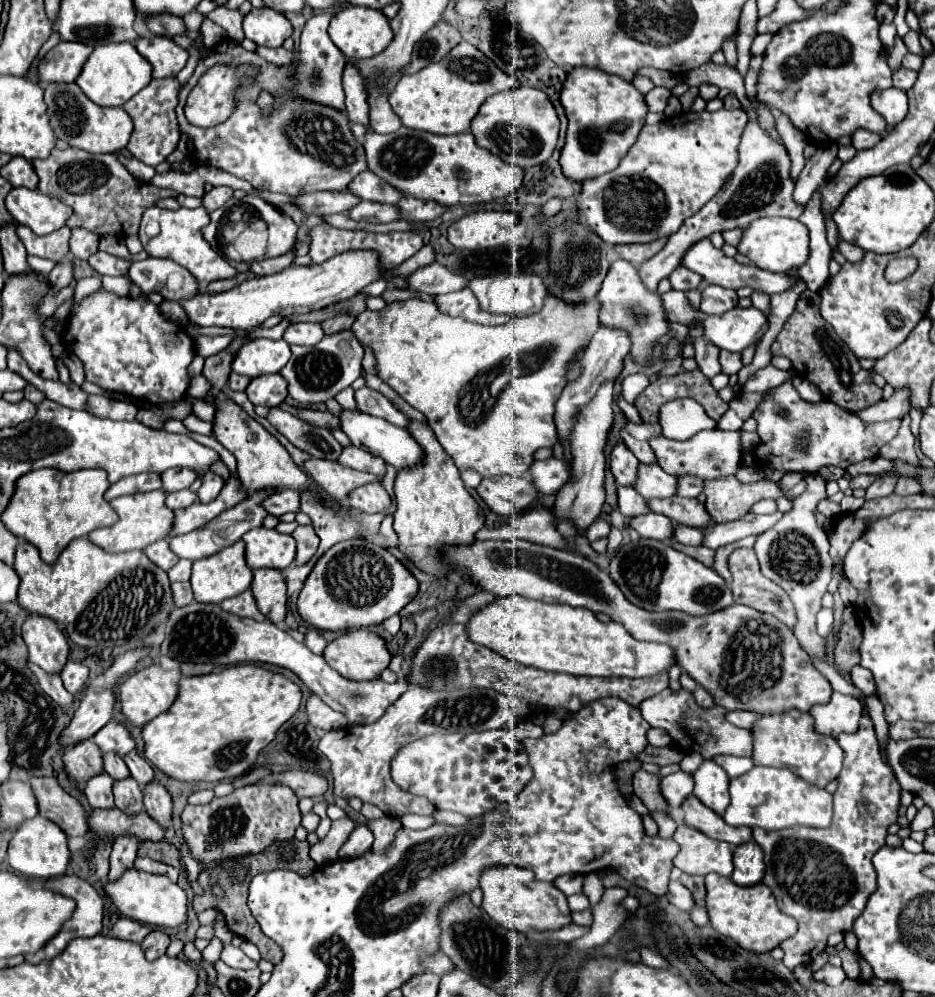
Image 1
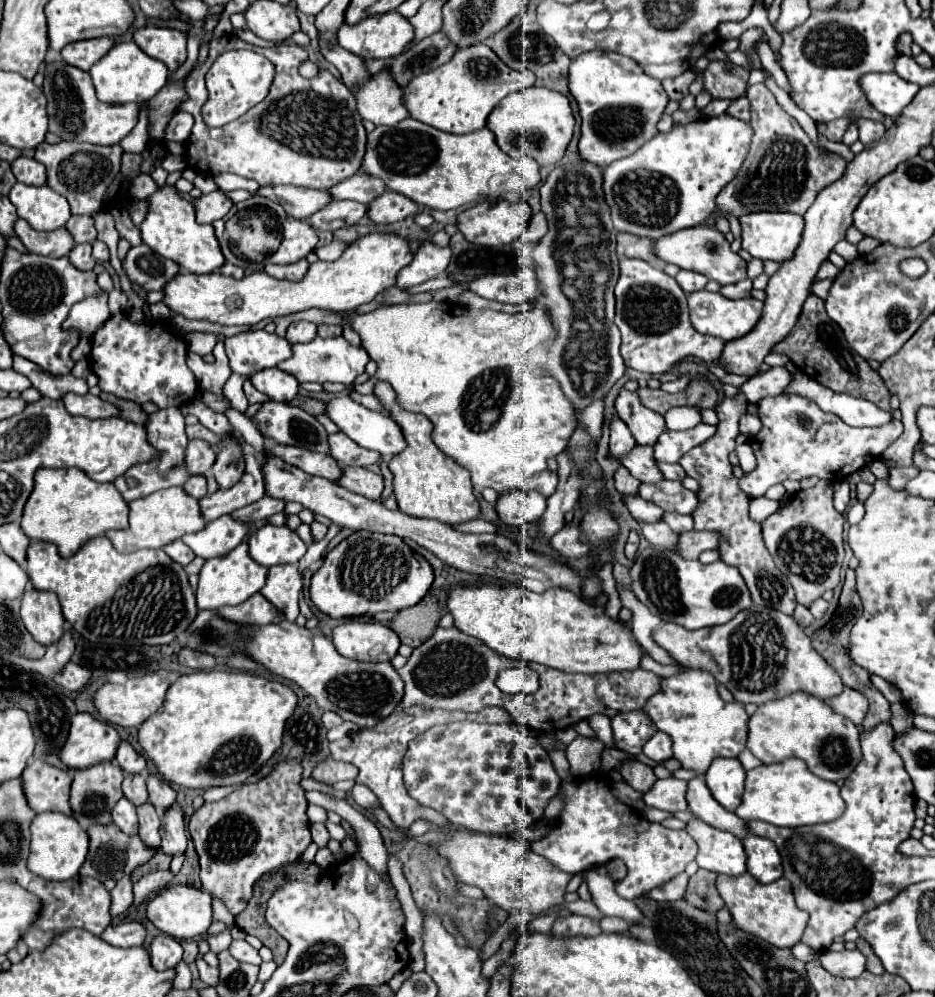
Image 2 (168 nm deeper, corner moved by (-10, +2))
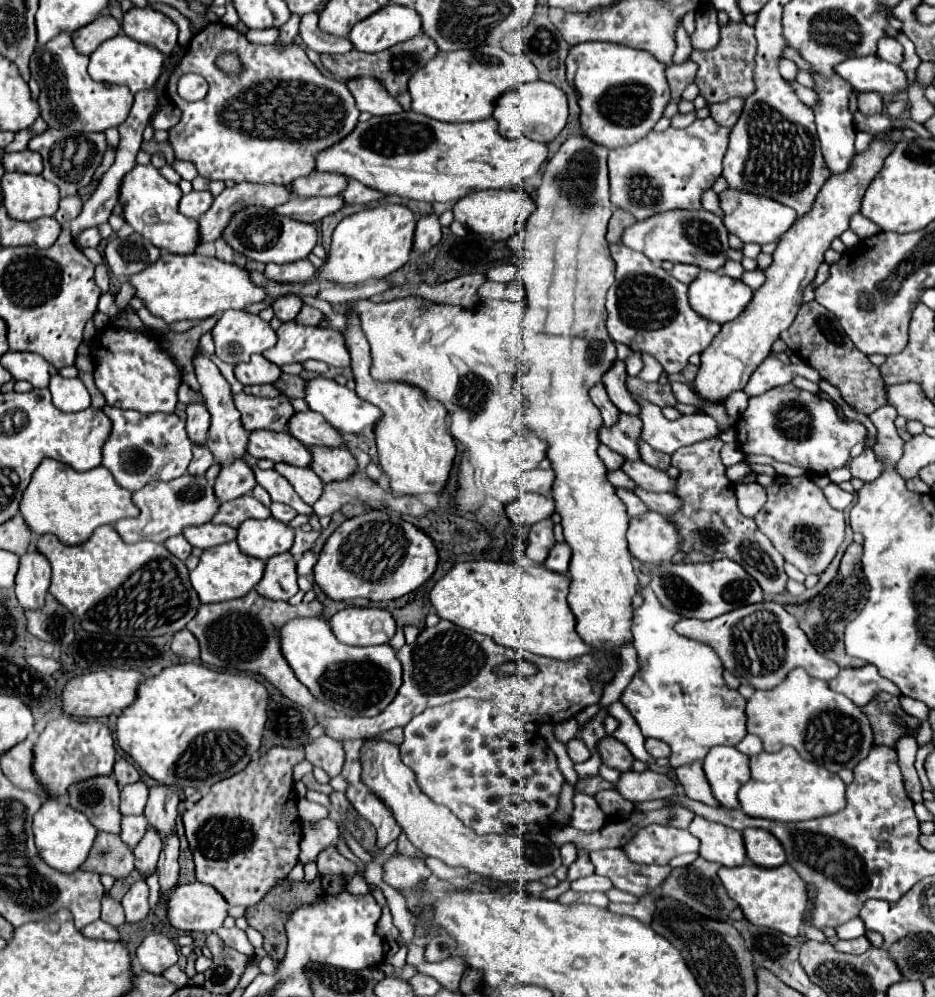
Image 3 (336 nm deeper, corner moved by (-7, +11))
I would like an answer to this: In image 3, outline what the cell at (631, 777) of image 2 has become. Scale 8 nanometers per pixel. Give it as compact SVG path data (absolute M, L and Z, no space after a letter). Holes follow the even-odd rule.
M603 737L599 743L597 743L597 751L601 755L601 761L607 765L607 767L613 767L613 769L619 769L619 771L629 771L631 769L631 763L633 763L633 755L631 751L617 739L613 737Z

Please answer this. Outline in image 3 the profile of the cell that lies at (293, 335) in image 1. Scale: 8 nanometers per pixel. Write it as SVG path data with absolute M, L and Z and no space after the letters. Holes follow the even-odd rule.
M285 295L285 297L279 297L273 301L273 311L275 311L275 317L279 317L281 321L293 321L295 315L299 313L303 301L297 297L297 295Z

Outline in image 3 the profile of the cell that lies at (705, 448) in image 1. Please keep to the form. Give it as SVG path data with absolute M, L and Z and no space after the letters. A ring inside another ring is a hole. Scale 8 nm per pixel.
M643 397L633 399L641 407L641 439L661 453L673 455L679 447L713 439L721 431L717 421L709 415L681 415L677 421L667 421L655 403L649 403Z

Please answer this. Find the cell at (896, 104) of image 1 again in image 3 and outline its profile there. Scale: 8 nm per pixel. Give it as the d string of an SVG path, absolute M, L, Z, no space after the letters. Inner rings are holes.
M877 55L851 57L835 67L835 73L843 77L855 91L895 93L905 87L907 77L899 65L891 65Z

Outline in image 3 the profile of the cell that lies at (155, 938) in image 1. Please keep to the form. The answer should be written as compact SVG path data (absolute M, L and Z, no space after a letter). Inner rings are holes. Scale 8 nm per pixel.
M147 935L137 947L137 959L147 973L161 975L165 969L177 963L177 949L171 939L165 935Z

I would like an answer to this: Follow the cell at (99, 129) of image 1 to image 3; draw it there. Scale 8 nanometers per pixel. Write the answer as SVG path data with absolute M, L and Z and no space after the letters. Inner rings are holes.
M71 33L55 35L49 43L37 47L35 53L31 55L31 59L29 59L31 77L35 77L39 87L41 87L37 103L41 109L41 117L45 119L45 123L49 127L69 129L69 131L105 131L109 127L119 127L127 119L127 113L133 105L131 91L123 85L107 85L107 83L93 81L87 73L87 65L89 65L89 57L75 51L73 41L71 41Z

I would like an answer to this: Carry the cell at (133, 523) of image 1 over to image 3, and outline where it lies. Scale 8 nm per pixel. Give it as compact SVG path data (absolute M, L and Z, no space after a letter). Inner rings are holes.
M189 475L171 479L167 483L147 483L143 489L133 493L133 501L139 507L139 517L135 519L119 519L115 523L117 533L125 543L137 543L143 539L163 543L173 535L179 535L189 525L203 525L211 521L215 511L219 509L219 501L213 493L213 485L205 479L205 475Z

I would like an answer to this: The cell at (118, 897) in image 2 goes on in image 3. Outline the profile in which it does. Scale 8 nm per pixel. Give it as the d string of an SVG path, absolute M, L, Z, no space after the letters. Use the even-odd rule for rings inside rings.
M103 897L103 907L101 907L101 919L113 927L119 927L125 917L123 917L123 907L121 903L109 899L109 897Z

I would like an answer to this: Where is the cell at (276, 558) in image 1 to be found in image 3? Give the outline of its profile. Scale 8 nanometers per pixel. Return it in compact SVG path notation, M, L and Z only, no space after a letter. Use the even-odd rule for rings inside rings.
M267 517L263 521L247 519L237 529L237 545L245 555L257 557L257 559L269 559L271 555L265 555L259 551L271 551L273 555L285 553L293 545L293 529L273 517Z

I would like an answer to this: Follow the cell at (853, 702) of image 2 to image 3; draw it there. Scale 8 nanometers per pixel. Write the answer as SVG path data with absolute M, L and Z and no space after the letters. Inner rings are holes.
M865 665L859 669L841 669L839 675L829 681L829 687L842 693L859 707L865 707L875 697L875 693L883 691L883 681L879 681L877 669L873 665Z

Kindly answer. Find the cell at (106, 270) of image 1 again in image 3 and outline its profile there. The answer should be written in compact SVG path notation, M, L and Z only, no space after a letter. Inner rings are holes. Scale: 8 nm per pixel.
M89 227L77 235L77 243L81 247L97 247L99 241L101 241L101 235L99 235L97 227Z

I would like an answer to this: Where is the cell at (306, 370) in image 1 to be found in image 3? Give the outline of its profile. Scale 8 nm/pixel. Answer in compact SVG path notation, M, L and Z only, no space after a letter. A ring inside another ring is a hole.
M295 321L281 323L281 327L277 329L277 345L267 349L263 357L275 365L303 363L307 359L319 359L333 367L349 367L349 353L343 343L343 335L339 331L329 331L321 327L305 327L305 325L297 325Z

